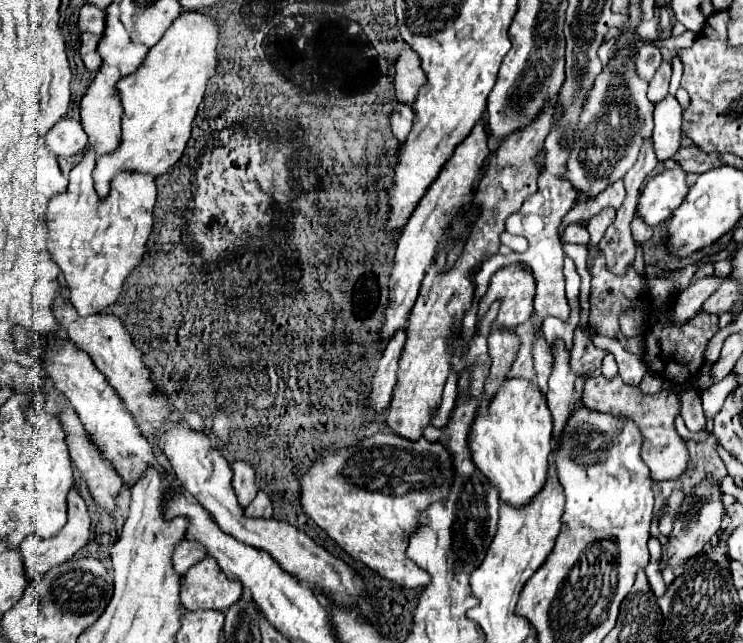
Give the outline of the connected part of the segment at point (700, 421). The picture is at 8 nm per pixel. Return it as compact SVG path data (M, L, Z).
M695 390L687 392L681 396L681 416L687 424L687 428L691 432L699 432L705 428L705 416L703 416L703 408L701 408L701 398L695 398Z

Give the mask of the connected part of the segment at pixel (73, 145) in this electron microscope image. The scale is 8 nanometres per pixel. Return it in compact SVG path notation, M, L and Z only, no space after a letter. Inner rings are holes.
M63 118L59 120L45 136L45 146L49 152L53 152L57 158L69 158L79 154L87 146L87 136L81 126L81 122Z

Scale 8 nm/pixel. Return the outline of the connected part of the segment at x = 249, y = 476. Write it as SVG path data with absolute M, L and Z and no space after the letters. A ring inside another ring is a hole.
M235 462L233 466L233 490L239 500L241 508L247 508L249 502L253 502L253 496L257 494L253 468L247 462Z

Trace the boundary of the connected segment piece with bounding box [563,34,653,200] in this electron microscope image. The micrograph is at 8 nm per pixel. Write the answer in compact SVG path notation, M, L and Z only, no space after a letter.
M639 34L631 42L617 50L601 76L597 76L593 88L589 90L589 100L585 100L585 112L579 114L579 122L573 126L573 148L565 164L563 178L579 188L579 196L587 200L601 194L605 188L615 184L625 176L625 172L637 162L641 144L651 138L653 130L653 104L647 100L647 82L637 76L631 56L637 54L635 46Z

